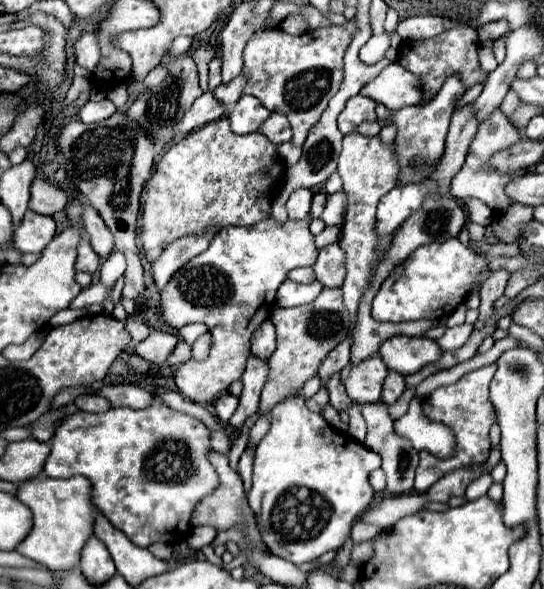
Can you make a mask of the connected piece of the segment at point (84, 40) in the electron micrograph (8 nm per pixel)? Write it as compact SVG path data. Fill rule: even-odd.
M96 32L82 34L74 44L74 54L80 66L84 66L90 72L96 72L100 64L100 46L98 46Z

